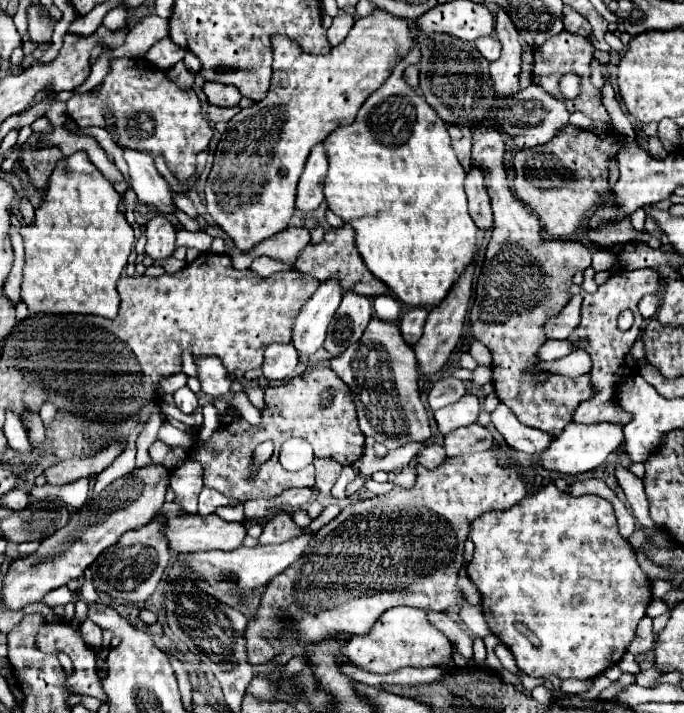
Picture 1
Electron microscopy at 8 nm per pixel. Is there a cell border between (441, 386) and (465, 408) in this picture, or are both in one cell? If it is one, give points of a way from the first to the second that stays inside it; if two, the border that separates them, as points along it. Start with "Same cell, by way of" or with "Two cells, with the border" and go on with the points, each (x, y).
Two cells, with the border (435, 412), (438, 409), (441, 409), (442, 407), (447, 407), (452, 403), (456, 403), (456, 401), (459, 401), (469, 390)

